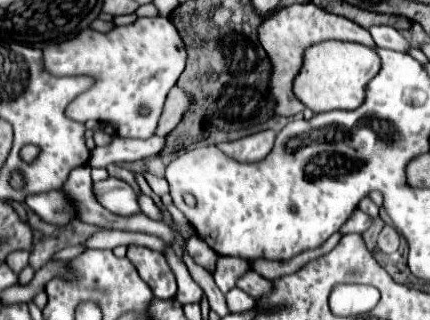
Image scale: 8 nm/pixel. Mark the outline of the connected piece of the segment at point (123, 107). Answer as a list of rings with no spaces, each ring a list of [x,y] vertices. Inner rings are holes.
[[[137,18],[133,24],[115,26],[111,32],[95,32],[91,28],[81,30],[77,36],[49,44],[43,48],[45,70],[53,76],[91,74],[95,82],[89,90],[69,102],[65,116],[77,122],[97,120],[115,126],[123,138],[149,138],[157,128],[161,106],[167,92],[175,86],[185,70],[187,50],[169,18]],[[147,108],[143,116],[139,110]]]

